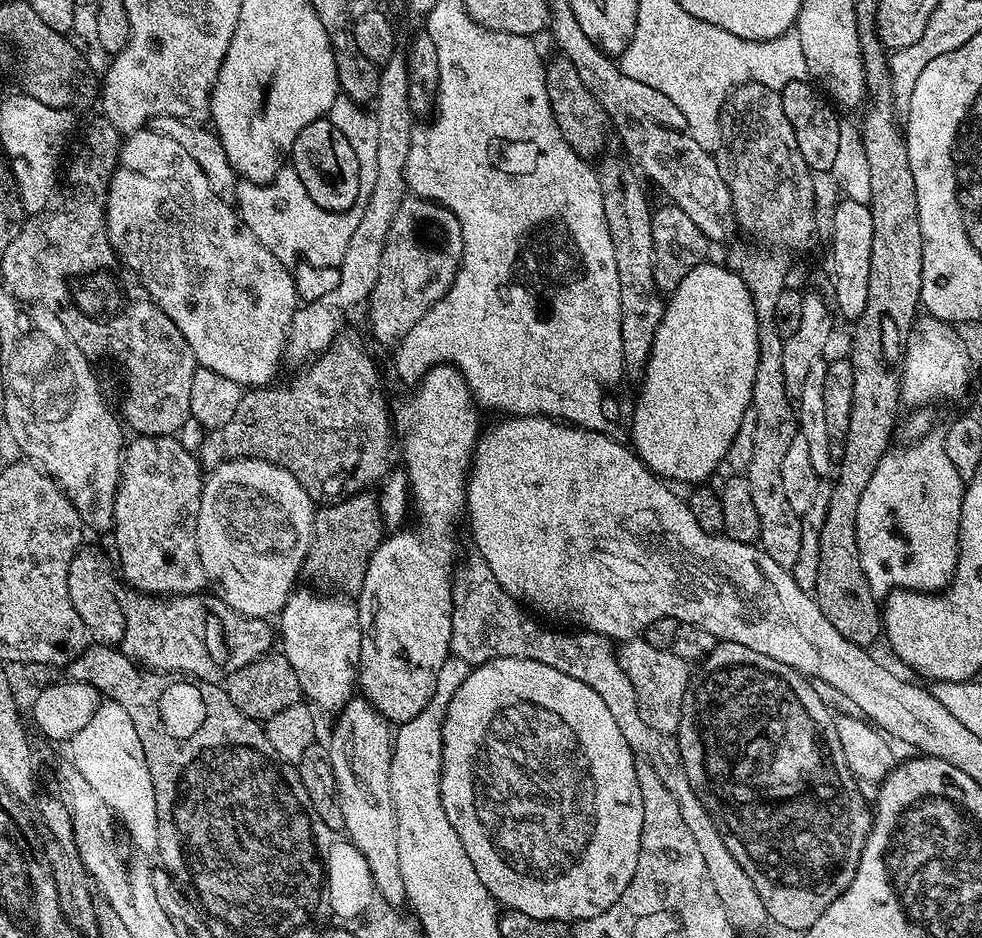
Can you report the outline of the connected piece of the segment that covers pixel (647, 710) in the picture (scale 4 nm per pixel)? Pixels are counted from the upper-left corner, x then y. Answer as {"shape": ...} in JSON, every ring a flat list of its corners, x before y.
{"shape":[[643,638,623,641,618,648,618,659,626,678,630,678,634,686,642,718,655,732,672,736,682,722,682,706,694,679,693,665,671,650,654,650]]}

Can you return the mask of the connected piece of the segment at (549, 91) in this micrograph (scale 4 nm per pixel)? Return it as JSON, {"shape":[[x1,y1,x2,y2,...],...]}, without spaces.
{"shape":[[559,54,553,56,552,61,550,59,547,61,544,77,546,78,546,98,550,98,550,110,554,114,554,122,558,126,558,130,562,130,562,138,566,138,566,142,576,153,585,158,599,157,607,149,604,147,608,144,608,132,610,136,606,110,602,110,602,106,598,106,598,98,594,98,594,94,590,94,590,90,586,90,586,86,582,86,582,78,579,76,578,70,574,70,574,62,570,62,565,56]]}

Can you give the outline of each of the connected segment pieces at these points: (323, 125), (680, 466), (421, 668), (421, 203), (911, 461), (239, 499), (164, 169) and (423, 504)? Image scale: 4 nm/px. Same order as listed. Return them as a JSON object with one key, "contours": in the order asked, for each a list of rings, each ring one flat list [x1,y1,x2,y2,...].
{"contours":[[[326,118,310,122,298,134,290,153,290,167,302,178,302,186,306,186,306,194,314,198,322,210,331,212,352,212,357,207,356,199,360,193,360,175,358,174,358,158,354,154,354,146]],[[705,262,694,270,690,270,690,274,686,274,686,278,682,278,682,282,667,297,664,317,654,334,654,346,650,350,648,364,644,367,644,375,639,381,640,393,636,396,636,409,632,412,630,444,640,461,648,467,648,471,655,472,665,481,677,480,680,484,688,484,687,486,700,486,711,481,708,479,715,474,716,467,727,461,730,442,734,442,734,434,738,434,738,426,742,426,742,418,746,414,746,410,752,406,754,374,758,370,758,318,750,290,746,286,746,282,742,282,738,273,733,272,723,263,720,264]],[[396,530,387,538,380,541,380,545,374,550,370,562,366,566,366,578,362,582,362,590,358,593,358,607,360,609,360,629,362,630,362,642,360,643,360,667,358,669,358,688,363,699,371,702,373,708,377,708,384,719,393,725,399,726,406,723,410,718,422,714,426,702,434,694,434,686,438,682,438,670,447,662,450,655,448,643,452,637,452,548,444,540,436,540,431,544,423,540,416,532,404,532]],[[411,194,405,196,394,214,394,222,390,222,390,230,386,234,382,250,378,282,366,301,373,338,380,344,399,345,404,335,428,313,428,309,434,307,447,294,456,277,456,271,460,269,460,260,463,256,462,226,458,226,458,218,454,218,452,211,432,200,423,200,421,196]],[[927,434,911,446,890,450,878,462,874,478,862,490,862,502,858,502,856,533,858,554,862,558,862,570,870,590,878,598,887,597,897,588,911,588,929,594,948,587,950,578,956,574,958,533,961,531,960,515,966,482,954,470,954,462,946,458,943,435]],[[228,460,211,469,200,495,196,537,202,566,220,599,247,616,272,618,281,612,308,557,316,514,298,478,270,462]],[[141,130,133,132,121,143,118,153,118,167,112,176,112,180,108,184,108,198,104,201,104,221,108,224,108,237,112,243,112,249,116,251,116,255,120,257,121,264,125,268,129,268,138,279,142,282,142,286,150,294,150,298,158,305,162,311,174,322,174,326,178,326,178,330,182,330,182,338,186,338,186,342,190,346,190,350,194,350,194,358,197,365,202,368,214,370,214,374,222,374,222,378,230,378,230,382,238,382,242,386,249,389,268,386,273,383,272,375,276,372,276,363,281,363,284,354,284,339,288,333,290,326,290,318,295,314,298,307,298,299,296,300,296,284,292,281,292,276,288,273,289,269,278,258,274,258,274,254,270,254,270,250,266,250,266,246,262,246,262,242,258,242,254,238,252,231,240,221,240,214,229,201,218,198,218,194,214,194,214,190,210,190,210,182,206,182,206,174,202,174,202,170,198,170,198,166,194,162,194,158,190,158,190,154,186,154,186,150,182,146,178,146,178,142,174,142,174,138,166,138,162,134,151,130]],[[436,364,415,385,409,400,404,400,394,408,394,432,398,437,398,452,404,455,403,471,408,478,410,500,420,511,424,524,430,531,440,527,448,528,466,512,466,477,470,471,472,454,480,439,482,423,481,409,472,398,472,391,453,364]]]}

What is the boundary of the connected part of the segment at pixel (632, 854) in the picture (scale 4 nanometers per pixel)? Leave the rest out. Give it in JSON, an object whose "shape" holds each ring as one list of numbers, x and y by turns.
{"shape":[[494,658,469,671,466,682,462,682,450,698,442,726,442,810,446,810,450,826,454,826,458,838,462,838,462,850,466,850,482,886,486,886,497,905,530,914,530,918,579,922,610,910,610,906,622,898,622,890,630,886,634,870,638,870,638,850,642,842,642,790,638,786,637,759,626,738,622,738,622,730,618,730,618,722,614,722,606,702,602,702,586,682,578,682,578,678,570,678,570,674,554,670,554,666,526,658]]}

